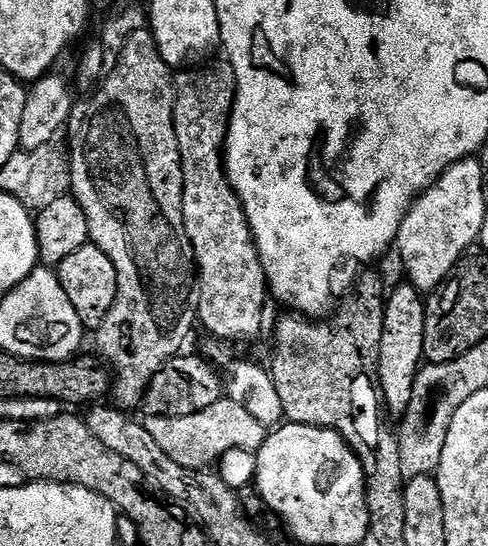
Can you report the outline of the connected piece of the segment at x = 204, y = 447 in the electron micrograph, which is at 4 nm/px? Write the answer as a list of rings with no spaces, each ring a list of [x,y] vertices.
[[[222,398],[203,412],[195,413],[194,416],[187,417],[151,417],[144,419],[143,425],[147,433],[159,445],[168,459],[175,461],[180,467],[187,467],[189,470],[206,469],[209,464],[218,463],[220,458],[229,451],[251,451],[256,453],[261,449],[262,444],[268,437],[268,429],[259,424],[257,420],[245,408],[240,408],[239,404],[228,398]]]

